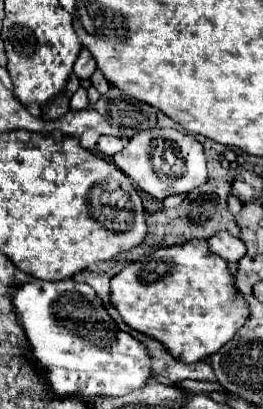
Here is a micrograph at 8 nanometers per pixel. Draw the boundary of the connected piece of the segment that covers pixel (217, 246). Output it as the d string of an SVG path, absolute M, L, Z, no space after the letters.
M217 232L209 238L209 250L225 258L227 262L239 262L245 254L245 244L241 238L231 236L229 232Z

